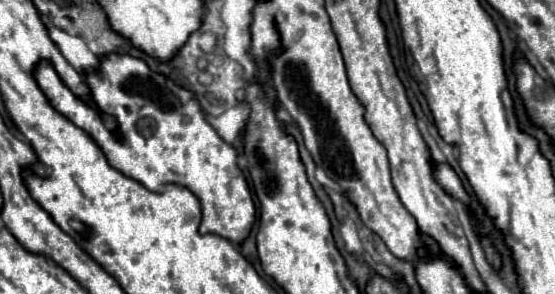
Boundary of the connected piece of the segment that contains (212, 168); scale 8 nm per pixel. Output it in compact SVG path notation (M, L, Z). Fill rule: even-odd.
M116 53L104 57L100 63L100 69L96 73L84 75L98 109L92 109L90 105L86 105L84 101L74 97L74 93L60 81L58 73L54 71L54 67L48 61L40 61L34 75L36 75L40 89L54 105L54 109L60 111L64 117L68 117L74 125L84 129L100 145L108 163L114 169L136 179L150 191L158 191L166 183L176 183L176 185L188 187L198 197L198 201L202 205L200 233L214 233L214 235L220 235L232 243L242 243L248 237L248 233L254 225L254 219L256 219L256 207L254 207L246 177L236 163L238 153L232 145L224 143L218 137L218 133L206 121L200 103L194 99L194 95L190 91L178 87L176 83L168 81L166 77L162 77L158 73L152 73L142 59L134 59L130 55L116 55ZM100 113L110 113L118 119L118 135L110 133L104 127Z

